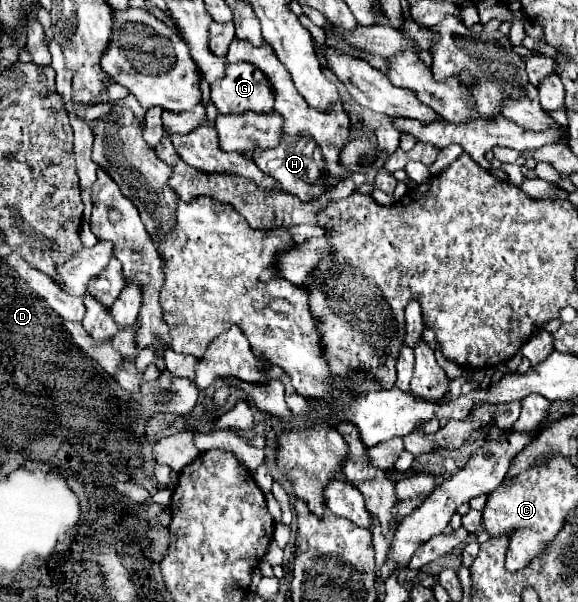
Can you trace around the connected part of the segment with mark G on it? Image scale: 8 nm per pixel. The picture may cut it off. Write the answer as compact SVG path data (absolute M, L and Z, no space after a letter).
M248 62L228 64L226 76L212 86L212 102L224 114L230 112L270 112L274 108L274 92L270 82L258 68Z

